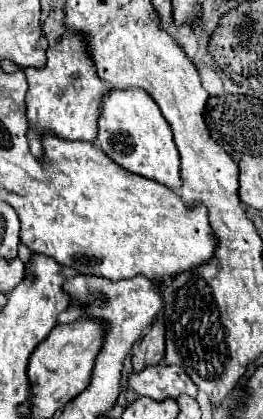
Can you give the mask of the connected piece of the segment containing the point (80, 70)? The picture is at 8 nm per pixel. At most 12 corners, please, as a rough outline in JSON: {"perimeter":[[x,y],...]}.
{"perimeter":[[78,34],[24,68],[30,150],[96,140],[108,86]]}

